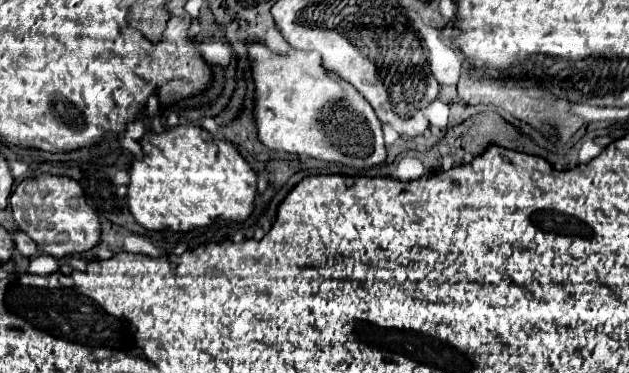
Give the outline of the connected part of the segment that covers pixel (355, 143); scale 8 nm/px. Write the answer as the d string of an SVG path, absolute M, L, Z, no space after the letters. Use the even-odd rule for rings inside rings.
M247 45L247 55L255 83L253 123L265 147L355 169L369 169L385 161L379 117L351 83L323 69L319 53L297 49L273 53L265 45Z

